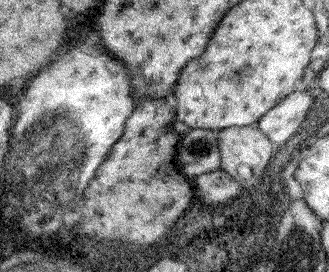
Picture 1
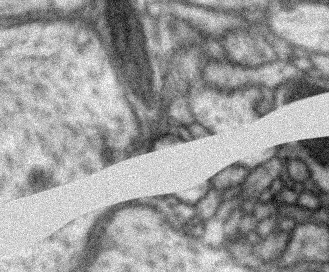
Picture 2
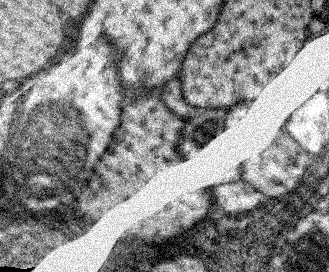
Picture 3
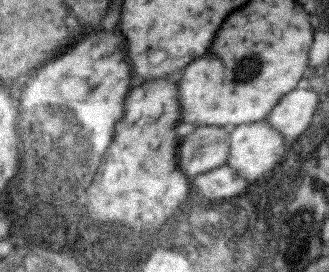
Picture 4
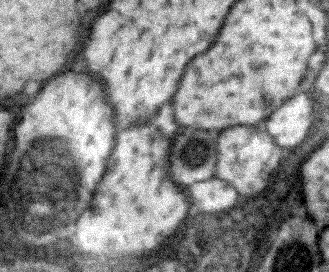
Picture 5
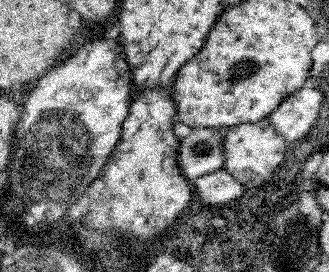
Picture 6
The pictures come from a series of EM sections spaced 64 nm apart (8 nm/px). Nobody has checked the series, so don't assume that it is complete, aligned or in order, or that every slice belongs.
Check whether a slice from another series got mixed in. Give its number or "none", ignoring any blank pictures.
2

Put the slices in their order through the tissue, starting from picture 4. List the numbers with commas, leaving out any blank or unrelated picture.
4, 6, 1, 3, 5

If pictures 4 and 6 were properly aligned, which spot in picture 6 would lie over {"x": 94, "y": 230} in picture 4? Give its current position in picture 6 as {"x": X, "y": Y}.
{"x": 97, "y": 231}

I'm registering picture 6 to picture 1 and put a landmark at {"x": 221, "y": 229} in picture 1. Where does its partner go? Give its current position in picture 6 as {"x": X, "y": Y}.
{"x": 223, "y": 229}

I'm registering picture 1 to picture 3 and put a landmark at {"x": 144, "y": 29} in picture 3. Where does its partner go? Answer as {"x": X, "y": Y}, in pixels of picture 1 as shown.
{"x": 139, "y": 52}

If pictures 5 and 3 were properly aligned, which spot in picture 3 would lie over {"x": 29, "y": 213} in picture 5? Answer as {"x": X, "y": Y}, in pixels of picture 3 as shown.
{"x": 32, "y": 183}

